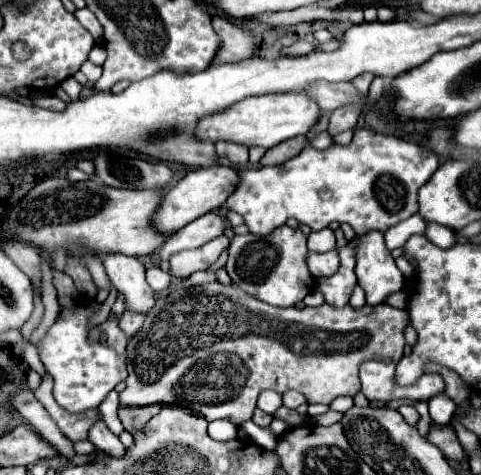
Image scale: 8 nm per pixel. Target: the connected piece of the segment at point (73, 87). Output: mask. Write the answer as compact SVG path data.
M72 76L61 83L61 88L68 94L72 101L76 101L80 97L83 86L79 84Z

